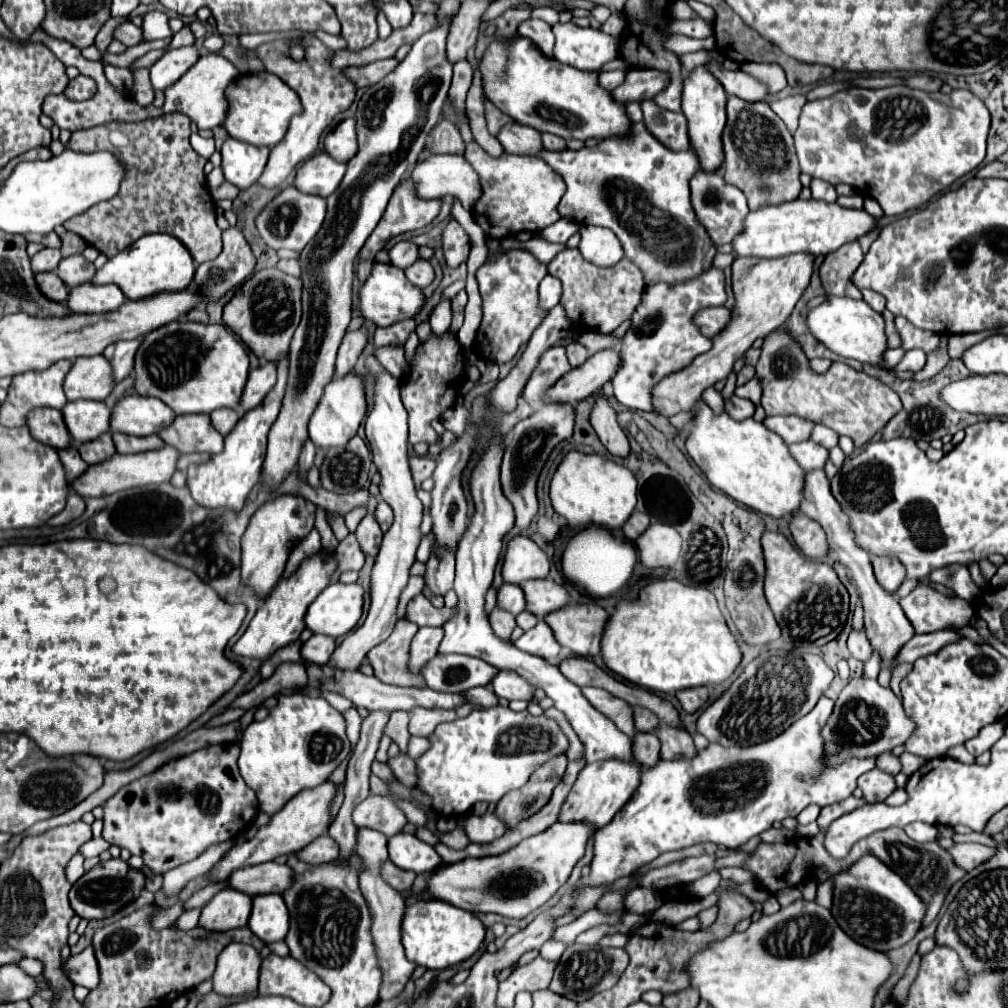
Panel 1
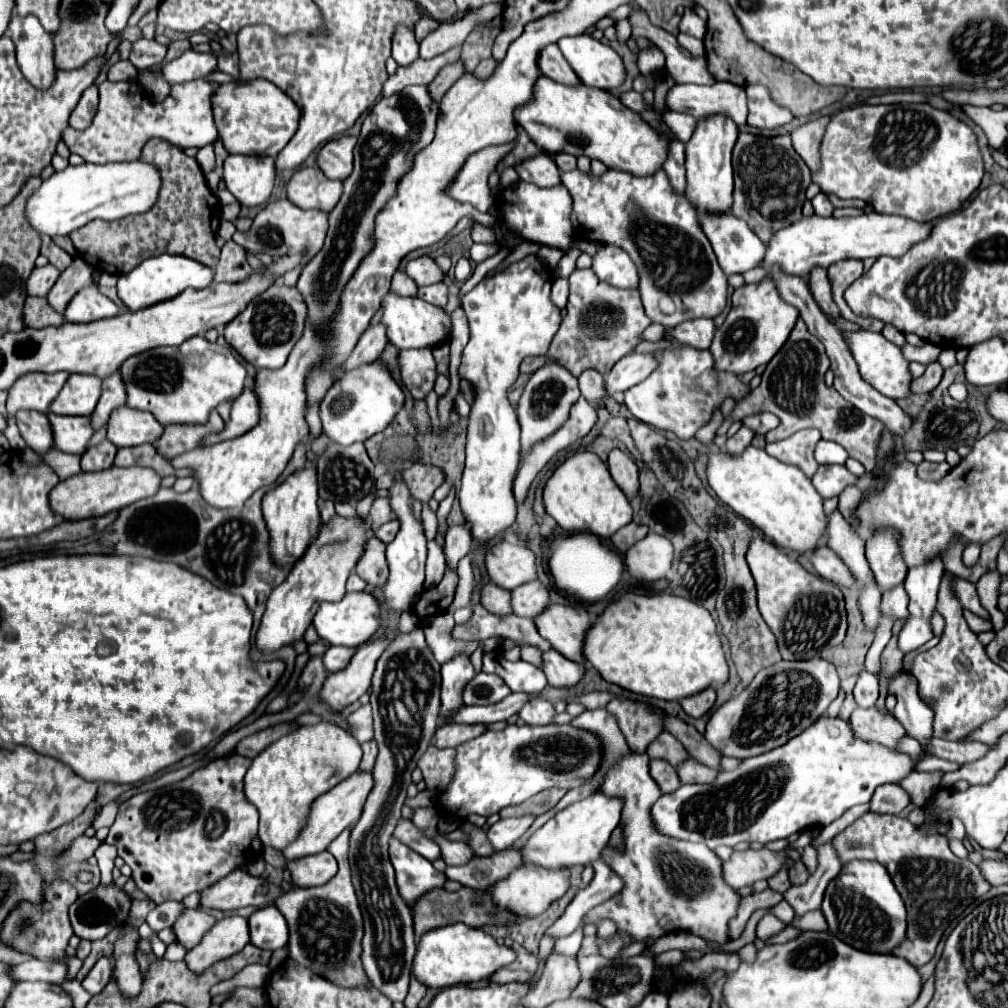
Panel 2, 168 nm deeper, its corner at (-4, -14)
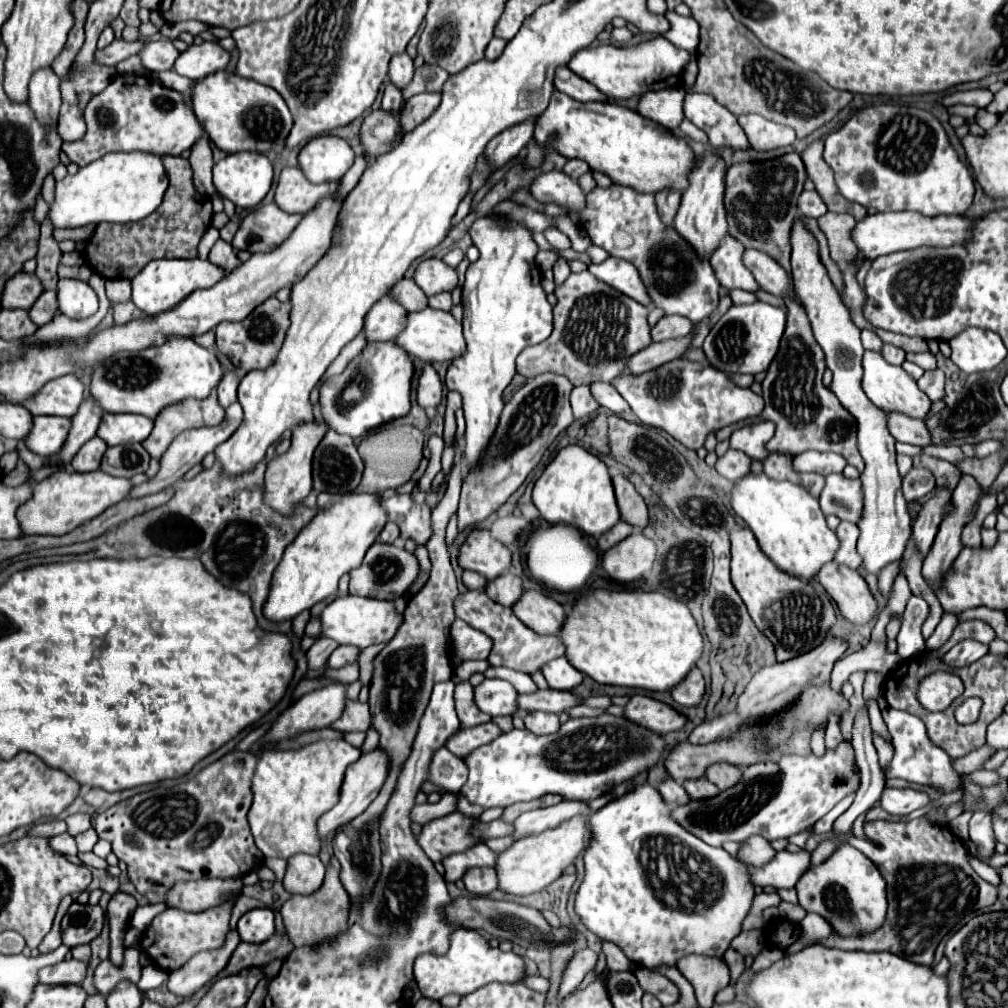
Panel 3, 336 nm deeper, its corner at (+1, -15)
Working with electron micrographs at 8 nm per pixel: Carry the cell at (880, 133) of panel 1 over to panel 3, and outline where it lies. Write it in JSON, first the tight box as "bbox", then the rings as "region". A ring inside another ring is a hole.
{"bbox":[824,104,974,216],"region":[[[878,104],[856,112],[838,132],[826,138],[824,160],[836,174],[836,186],[846,200],[858,202],[866,208],[876,208],[878,212],[898,212],[916,210],[926,216],[940,214],[964,214],[974,198],[974,180],[966,164],[958,158],[948,142],[948,136],[940,122],[930,114],[906,104]],[[864,172],[872,172],[874,186],[864,188],[858,178]]]}

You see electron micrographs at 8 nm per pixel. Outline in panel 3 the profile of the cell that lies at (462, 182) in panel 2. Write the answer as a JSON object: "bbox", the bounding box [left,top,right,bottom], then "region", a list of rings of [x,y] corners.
{"bbox":[484,116,536,168],"region":[[[532,116],[532,120],[524,120],[524,124],[516,124],[516,128],[508,128],[508,132],[500,132],[500,136],[490,140],[484,150],[484,158],[492,164],[492,168],[500,168],[514,158],[530,142],[534,126],[536,116]]]}

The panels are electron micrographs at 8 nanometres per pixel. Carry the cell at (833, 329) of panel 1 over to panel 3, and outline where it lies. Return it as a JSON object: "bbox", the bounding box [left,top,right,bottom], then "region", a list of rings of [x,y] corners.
{"bbox":[862,350,932,420],"region":[[[866,350],[862,364],[864,364],[862,388],[874,406],[878,406],[884,412],[902,412],[910,418],[920,418],[920,420],[926,418],[932,406],[932,400],[928,400],[928,396],[918,388],[916,380],[910,374],[906,374],[900,366],[888,364],[880,352]]]}

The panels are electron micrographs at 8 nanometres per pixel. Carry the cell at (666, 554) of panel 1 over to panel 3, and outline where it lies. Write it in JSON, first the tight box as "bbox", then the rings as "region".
{"bbox":[602,530,656,582],"region":[[[636,530],[632,532],[632,536],[628,536],[628,540],[622,540],[602,554],[602,568],[610,578],[630,582],[642,578],[644,572],[650,572],[654,558],[656,544]]]}

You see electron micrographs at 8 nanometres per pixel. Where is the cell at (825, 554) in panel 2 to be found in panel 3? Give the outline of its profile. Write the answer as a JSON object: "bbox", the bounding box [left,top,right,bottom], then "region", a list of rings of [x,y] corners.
{"bbox":[818,562,878,624],"region":[[[828,562],[818,574],[818,582],[836,602],[840,614],[852,624],[868,624],[874,620],[878,602],[870,594],[866,580],[852,568]]]}

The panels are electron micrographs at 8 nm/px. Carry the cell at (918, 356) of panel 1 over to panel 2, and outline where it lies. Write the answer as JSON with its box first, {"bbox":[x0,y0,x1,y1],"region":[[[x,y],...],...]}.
{"bbox":[911,363,943,393],"region":[[[929,363],[925,373],[911,381],[911,391],[913,393],[931,393],[939,385],[941,377],[943,377],[941,365],[939,363]]]}

